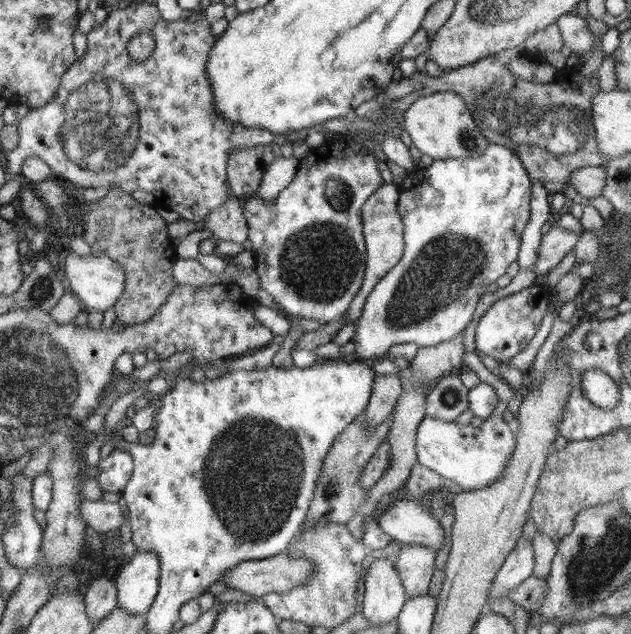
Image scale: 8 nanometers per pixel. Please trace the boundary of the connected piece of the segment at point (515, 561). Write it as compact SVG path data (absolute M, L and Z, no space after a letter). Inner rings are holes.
M523 535L516 541L512 552L506 556L506 560L500 567L491 586L490 597L507 597L507 592L534 574L534 555L531 542Z

